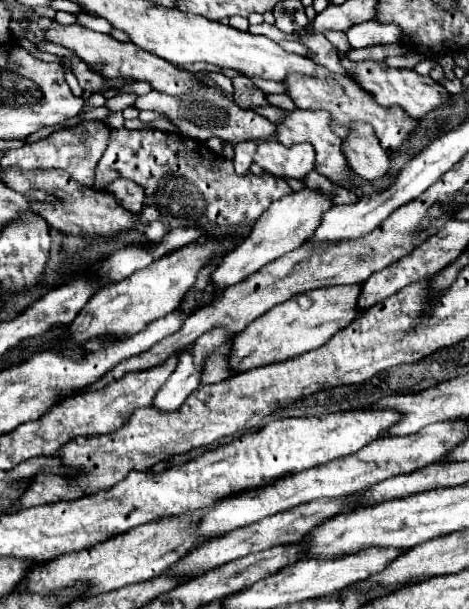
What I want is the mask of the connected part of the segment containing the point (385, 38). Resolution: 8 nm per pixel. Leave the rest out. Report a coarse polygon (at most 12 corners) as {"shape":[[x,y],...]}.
{"shape":[[362,22],[348,32],[352,48],[398,42],[396,24]]}

